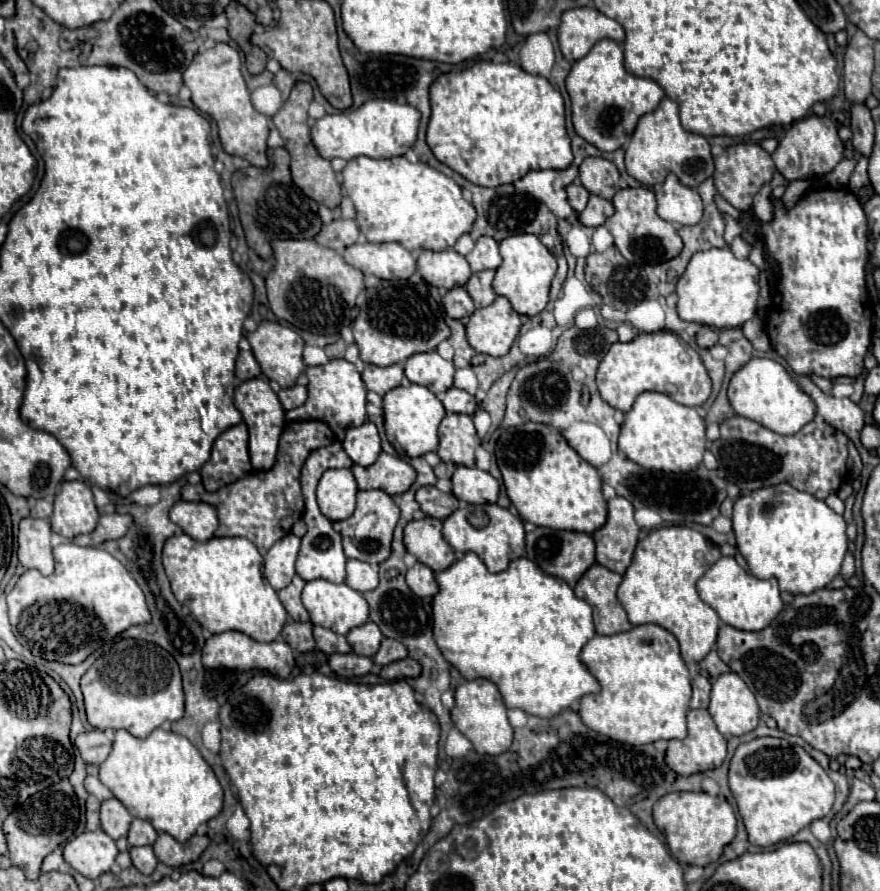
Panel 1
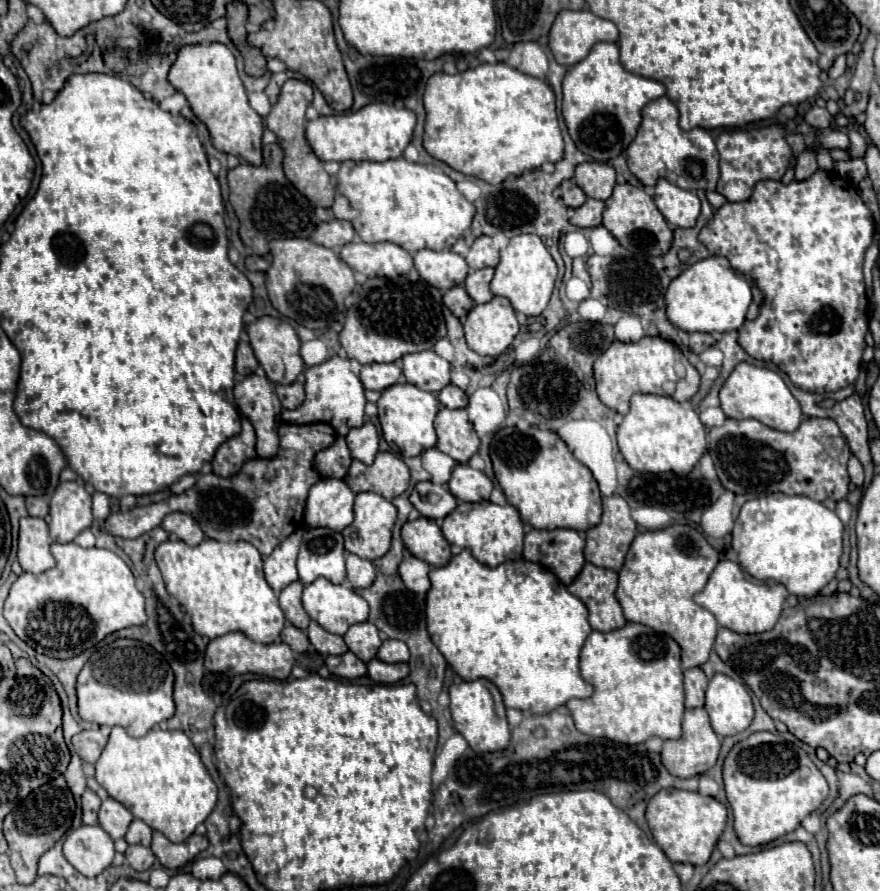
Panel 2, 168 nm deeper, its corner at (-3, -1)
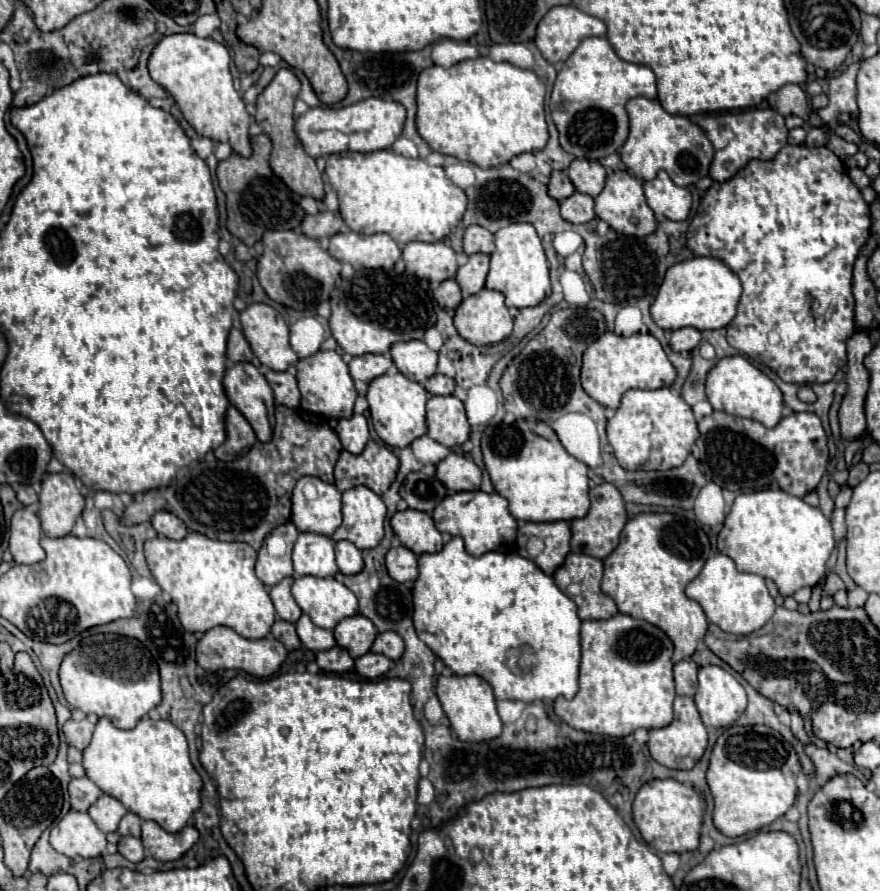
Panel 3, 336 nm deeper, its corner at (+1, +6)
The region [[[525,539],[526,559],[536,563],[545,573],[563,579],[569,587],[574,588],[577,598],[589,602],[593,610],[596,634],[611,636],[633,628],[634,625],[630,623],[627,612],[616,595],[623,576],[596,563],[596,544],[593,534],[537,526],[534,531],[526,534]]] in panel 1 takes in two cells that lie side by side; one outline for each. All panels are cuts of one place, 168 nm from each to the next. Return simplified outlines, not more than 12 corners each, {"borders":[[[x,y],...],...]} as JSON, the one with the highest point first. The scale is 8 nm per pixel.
{"borders":[[[537,526],[526,559],[575,588],[596,562],[593,534]],[[595,562],[575,585],[598,635],[634,626],[617,600],[622,575]]]}

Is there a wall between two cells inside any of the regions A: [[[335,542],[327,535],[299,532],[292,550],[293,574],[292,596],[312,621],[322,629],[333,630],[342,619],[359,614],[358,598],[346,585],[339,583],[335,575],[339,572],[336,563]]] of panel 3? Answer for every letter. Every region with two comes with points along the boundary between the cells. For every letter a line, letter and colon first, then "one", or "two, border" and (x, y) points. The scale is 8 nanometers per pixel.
A: two, border (295, 577), (306, 574), (334, 577)

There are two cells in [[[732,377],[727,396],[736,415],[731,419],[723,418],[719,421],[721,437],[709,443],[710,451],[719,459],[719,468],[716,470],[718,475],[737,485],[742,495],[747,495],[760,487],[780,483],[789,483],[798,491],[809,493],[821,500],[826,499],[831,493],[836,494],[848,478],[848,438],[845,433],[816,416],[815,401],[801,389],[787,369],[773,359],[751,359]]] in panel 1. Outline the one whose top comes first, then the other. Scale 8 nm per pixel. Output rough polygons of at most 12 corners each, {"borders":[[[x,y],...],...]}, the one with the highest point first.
{"borders":[[[751,359],[727,396],[740,417],[785,436],[815,401],[773,359]],[[739,415],[709,443],[742,495],[789,483],[824,500],[848,438],[821,418],[789,436]]]}

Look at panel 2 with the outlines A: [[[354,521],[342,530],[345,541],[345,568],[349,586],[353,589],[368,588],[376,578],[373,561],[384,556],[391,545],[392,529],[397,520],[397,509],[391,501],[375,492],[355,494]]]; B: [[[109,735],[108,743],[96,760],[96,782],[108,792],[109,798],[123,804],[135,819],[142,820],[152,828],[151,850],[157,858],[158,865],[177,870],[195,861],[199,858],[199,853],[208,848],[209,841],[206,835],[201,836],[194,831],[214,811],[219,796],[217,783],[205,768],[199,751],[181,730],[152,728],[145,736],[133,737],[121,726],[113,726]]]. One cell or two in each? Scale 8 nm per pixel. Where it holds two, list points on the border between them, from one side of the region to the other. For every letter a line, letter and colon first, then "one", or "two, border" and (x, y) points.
A: two, border (345, 553), (355, 553), (364, 559), (372, 561)
B: two, border (153, 831), (157, 830), (163, 833), (174, 842), (186, 839), (194, 833)

